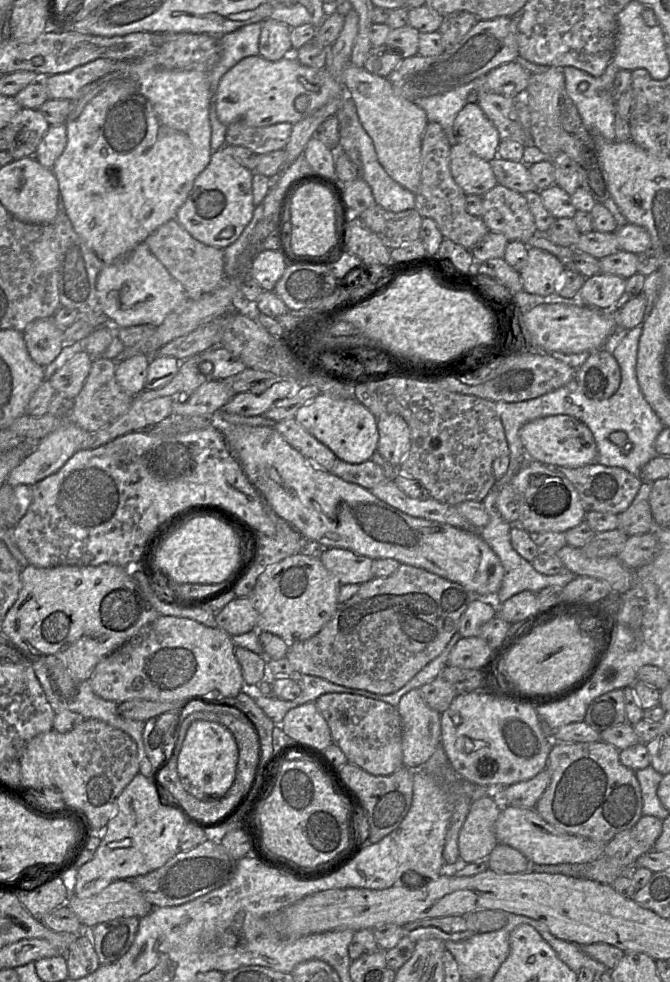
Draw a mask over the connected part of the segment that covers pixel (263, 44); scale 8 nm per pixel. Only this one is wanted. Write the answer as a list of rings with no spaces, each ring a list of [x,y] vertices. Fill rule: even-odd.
[[[280,21],[264,22],[259,39],[259,55],[269,61],[278,61],[293,52],[291,28]]]

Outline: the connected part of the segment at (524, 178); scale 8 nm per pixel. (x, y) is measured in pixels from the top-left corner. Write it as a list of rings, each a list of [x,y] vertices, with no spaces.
[[[497,156],[490,163],[498,184],[521,194],[537,191],[528,165],[524,162],[514,162]]]

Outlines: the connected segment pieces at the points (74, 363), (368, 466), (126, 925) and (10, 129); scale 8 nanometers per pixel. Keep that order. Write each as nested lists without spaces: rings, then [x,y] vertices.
[[[80,352],[67,361],[49,381],[56,394],[74,400],[82,390],[92,364],[93,360],[86,352]]]
[[[336,457],[331,473],[346,482],[357,484],[367,490],[371,490],[377,484],[388,479],[382,467],[372,460],[352,464]]]
[[[137,917],[118,918],[89,930],[100,965],[110,965],[127,953],[134,942],[139,921]]]
[[[22,108],[3,128],[13,160],[33,157],[49,126],[38,109]]]

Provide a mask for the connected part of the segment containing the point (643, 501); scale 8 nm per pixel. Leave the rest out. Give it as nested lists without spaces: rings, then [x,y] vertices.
[[[642,482],[640,489],[631,505],[618,514],[618,528],[626,535],[636,536],[654,529],[654,518],[649,503],[652,484]]]

